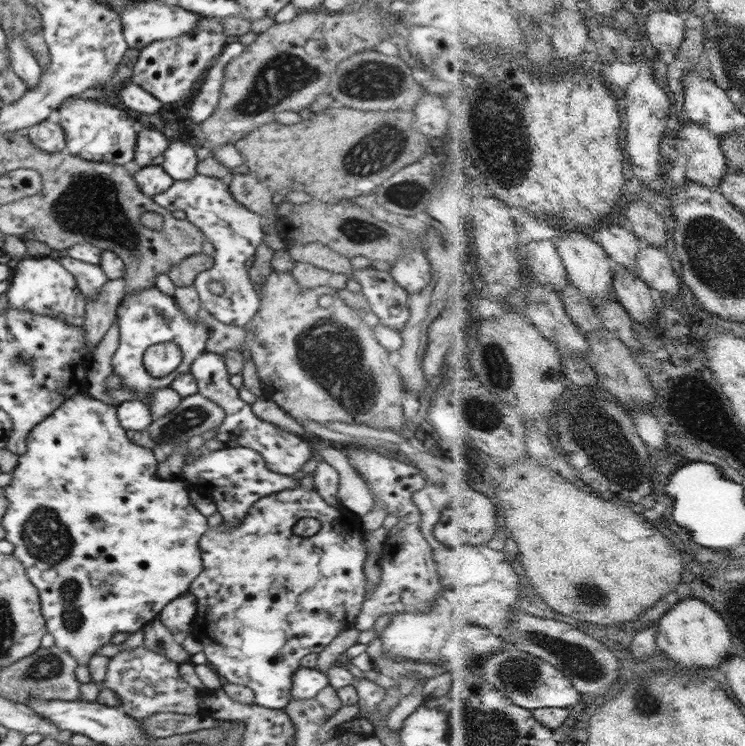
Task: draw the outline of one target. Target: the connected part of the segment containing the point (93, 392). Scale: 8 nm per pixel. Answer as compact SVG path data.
M116 318L98 346L94 350L94 356L89 365L88 382L89 394L92 398L102 400L104 404L110 404L114 408L118 408L120 402L113 400L108 394L108 386L106 386L106 378L112 374L112 356L119 345L119 321Z

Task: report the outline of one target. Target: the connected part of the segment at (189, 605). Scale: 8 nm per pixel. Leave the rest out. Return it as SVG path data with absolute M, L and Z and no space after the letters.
M186 591L177 596L159 614L158 619L171 631L178 631L178 638L188 635L197 613L196 595Z

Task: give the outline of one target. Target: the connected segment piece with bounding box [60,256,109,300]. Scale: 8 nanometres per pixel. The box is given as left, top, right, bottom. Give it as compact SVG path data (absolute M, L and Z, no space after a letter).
M70 256L60 257L60 261L62 261L62 267L76 278L79 290L92 300L98 298L104 284L109 282L100 264L82 262Z

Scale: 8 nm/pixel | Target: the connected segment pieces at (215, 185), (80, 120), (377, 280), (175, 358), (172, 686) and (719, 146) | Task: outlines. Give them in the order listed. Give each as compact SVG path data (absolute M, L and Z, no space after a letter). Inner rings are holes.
M196 174L189 180L174 181L168 189L153 197L153 202L167 211L182 211L192 223L198 225L216 249L215 261L212 268L196 276L193 286L199 294L202 308L208 310L218 321L224 324L244 326L258 312L260 305L259 295L251 282L246 262L260 250L265 232L262 216L245 209L236 200L232 199L228 191L226 180ZM218 281L224 286L224 293L213 294L208 283Z
M67 97L57 108L60 125L66 136L66 152L92 162L106 162L130 167L137 144L135 119L118 102Z
M372 266L361 270L353 267L354 281L362 285L361 292L378 316L379 324L400 330L410 316L409 294L401 288L390 272L381 272Z
M173 342L148 347L143 354L144 368L154 377L163 377L178 368L183 355Z
M143 646L124 650L108 661L103 686L120 698L120 709L135 719L148 718L160 712L202 716L200 694L204 694L205 691L194 688L183 680L178 667L178 663L168 660L162 654L151 652Z
M690 120L688 127L682 129L674 138L676 152L686 156L688 159L687 179L696 180L702 186L710 188L721 188L724 179L729 172L727 153L723 148L723 140L720 139L710 128L704 124L698 124Z

